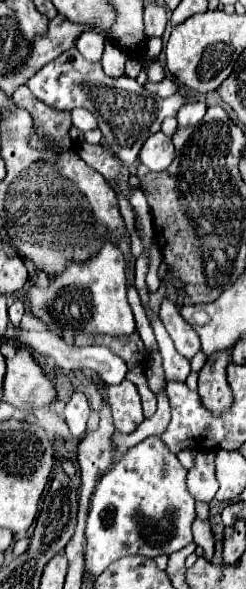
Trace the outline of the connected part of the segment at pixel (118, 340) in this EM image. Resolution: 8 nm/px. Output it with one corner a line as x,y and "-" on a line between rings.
133,331
131,335
121,335
121,337
111,337
111,335
77,335
75,337
75,345
77,347
85,347
85,345
105,345
111,351
115,351
115,355
119,355
127,367
127,379
131,383
135,383
139,395
141,395
141,404
144,418
150,418
155,413
155,393
149,389
147,377
145,377
145,369
147,369
147,359
149,359
149,351
145,349
141,337
137,331

